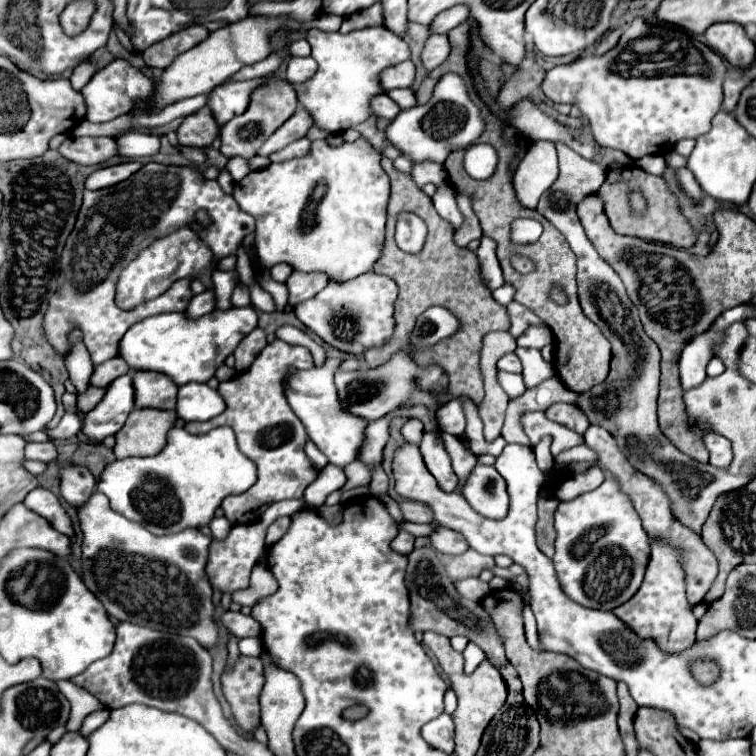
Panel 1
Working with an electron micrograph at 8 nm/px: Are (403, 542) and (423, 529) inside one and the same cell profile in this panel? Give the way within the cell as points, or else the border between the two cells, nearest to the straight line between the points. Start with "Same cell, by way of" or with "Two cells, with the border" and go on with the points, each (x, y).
Two cells, with the border (398, 531), (407, 531), (408, 533), (414, 535), (414, 537), (416, 538)

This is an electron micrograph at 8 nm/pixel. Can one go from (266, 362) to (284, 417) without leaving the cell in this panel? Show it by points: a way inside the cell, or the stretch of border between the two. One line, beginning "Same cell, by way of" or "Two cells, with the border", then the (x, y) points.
Same cell, by way of (270, 390)

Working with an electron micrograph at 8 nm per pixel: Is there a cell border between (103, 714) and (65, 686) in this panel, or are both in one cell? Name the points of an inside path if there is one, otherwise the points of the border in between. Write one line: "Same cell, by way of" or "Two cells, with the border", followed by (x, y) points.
Two cells, with the border (79, 730), (81, 728), (81, 725), (83, 724), (83, 721), (85, 720), (85, 717), (88, 717), (91, 713), (97, 712), (99, 709), (104, 708)

